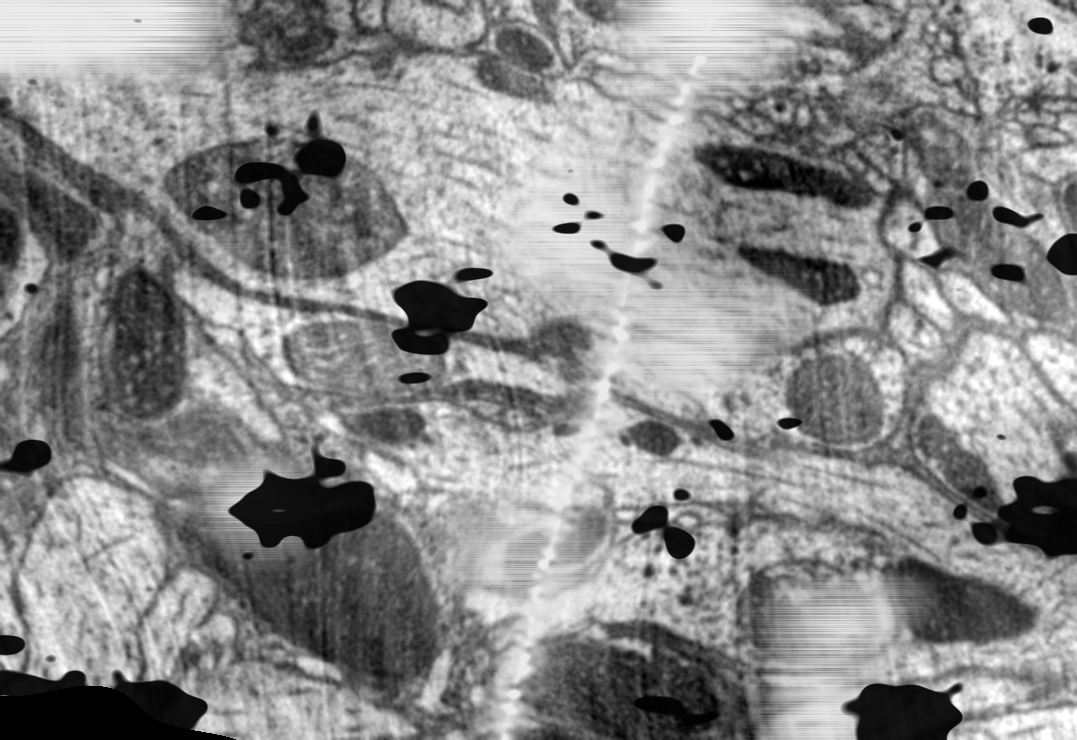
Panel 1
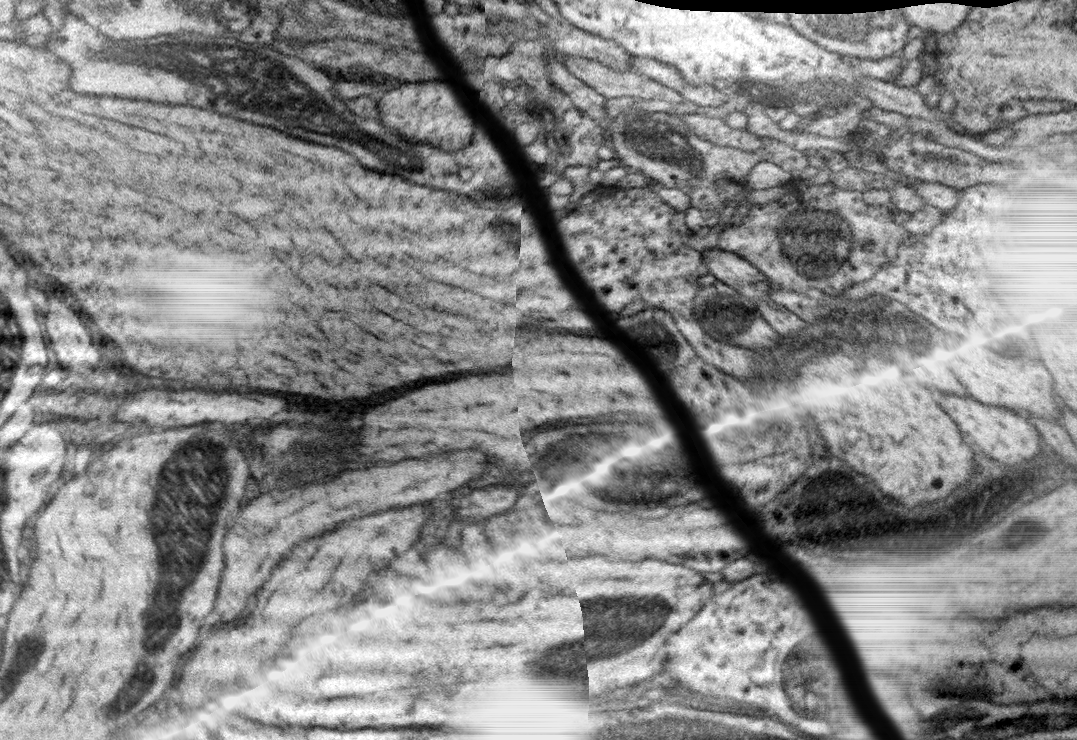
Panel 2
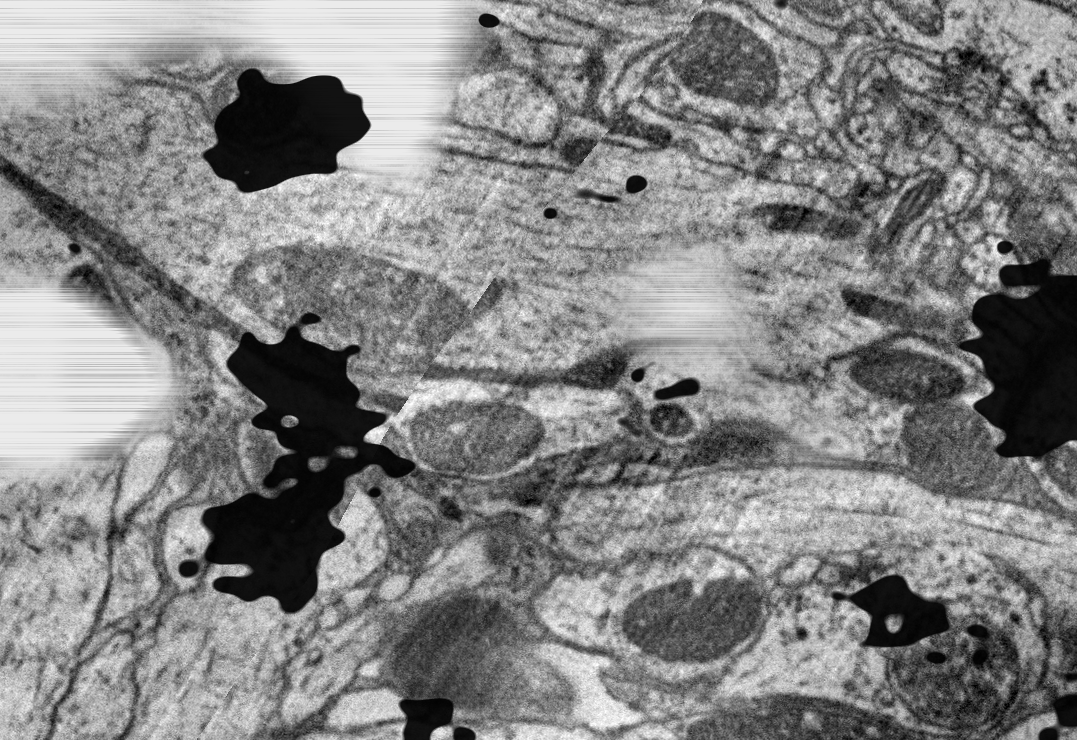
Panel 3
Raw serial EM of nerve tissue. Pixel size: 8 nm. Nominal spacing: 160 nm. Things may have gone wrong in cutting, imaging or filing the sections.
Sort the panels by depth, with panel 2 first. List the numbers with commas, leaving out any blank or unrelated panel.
2, 3, 1

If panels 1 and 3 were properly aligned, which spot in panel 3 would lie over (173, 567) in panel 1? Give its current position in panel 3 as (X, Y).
(307, 650)

